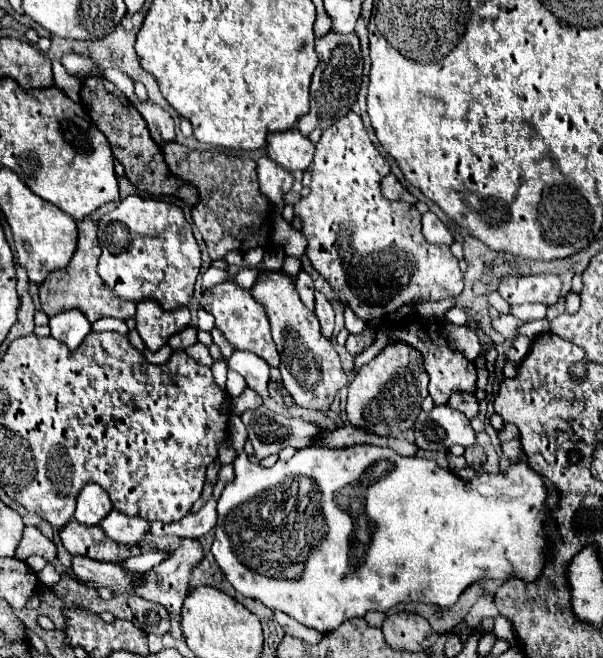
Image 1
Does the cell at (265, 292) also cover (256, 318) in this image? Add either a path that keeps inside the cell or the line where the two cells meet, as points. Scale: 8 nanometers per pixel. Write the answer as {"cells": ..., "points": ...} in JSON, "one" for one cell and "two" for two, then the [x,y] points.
{"cells":"two","points":[[251,291],[252,299],[261,303],[261,306],[263,306],[267,313],[272,337],[277,345],[280,356],[278,367]]}

